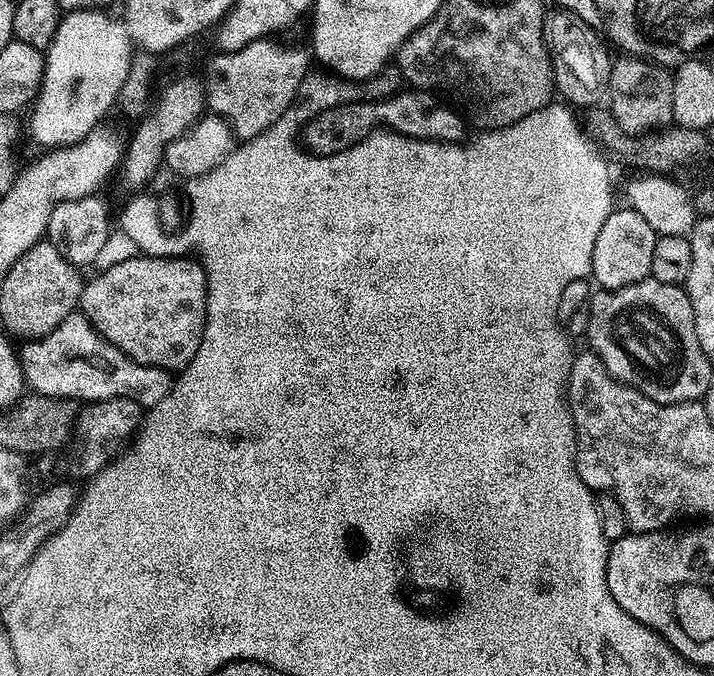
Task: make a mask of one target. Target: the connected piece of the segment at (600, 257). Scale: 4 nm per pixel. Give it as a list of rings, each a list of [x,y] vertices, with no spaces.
[[[627,206],[617,207],[606,218],[602,225],[602,231],[598,238],[594,238],[594,250],[592,251],[592,275],[593,281],[597,280],[599,287],[604,290],[630,286],[634,282],[642,282],[652,275],[650,261],[654,259],[654,242],[657,234],[632,208]]]

